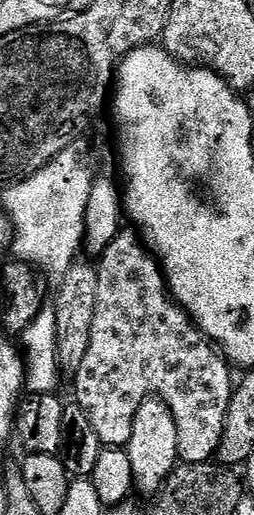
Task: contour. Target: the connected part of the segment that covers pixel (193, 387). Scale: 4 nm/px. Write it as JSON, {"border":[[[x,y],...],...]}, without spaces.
{"border":[[[138,231],[119,232],[98,259],[97,269],[97,304],[92,341],[80,368],[73,374],[74,403],[79,404],[85,412],[103,446],[123,448],[130,442],[138,408],[146,400],[158,398],[167,404],[176,420],[180,461],[184,465],[214,461],[225,434],[225,418],[229,414],[233,391],[232,365],[176,302],[171,289],[167,287],[167,278],[159,267],[158,259],[149,251]]]}

